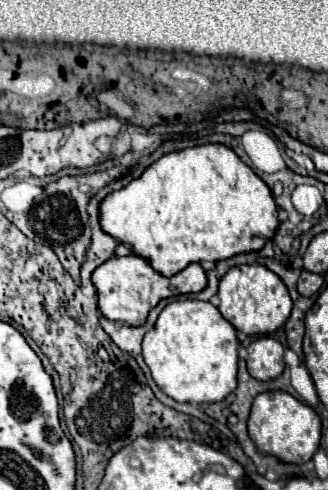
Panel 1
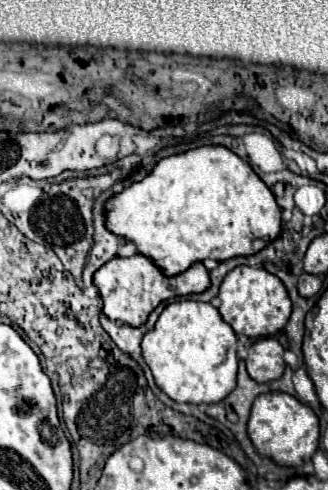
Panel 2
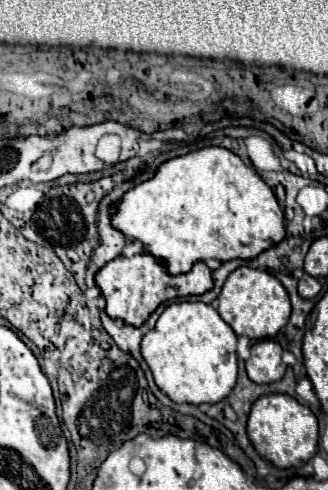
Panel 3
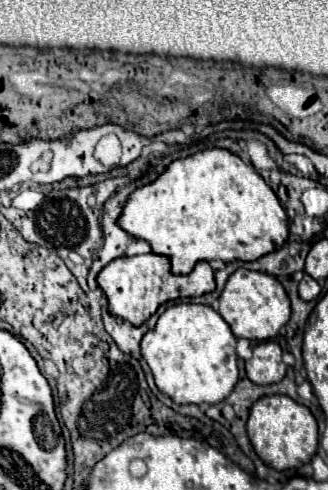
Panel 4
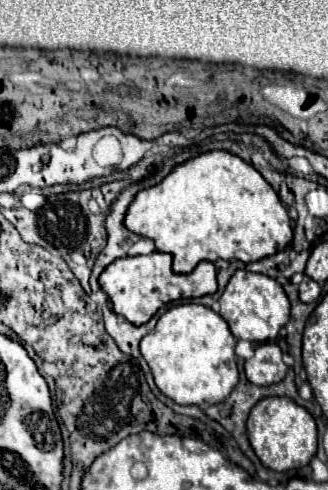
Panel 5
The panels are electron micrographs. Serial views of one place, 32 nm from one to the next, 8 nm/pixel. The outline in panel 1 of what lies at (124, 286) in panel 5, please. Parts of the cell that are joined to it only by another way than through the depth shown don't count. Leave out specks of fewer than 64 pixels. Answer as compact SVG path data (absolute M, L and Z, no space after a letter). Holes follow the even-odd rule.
M132 254L126 258L114 256L114 258L106 260L102 266L98 266L92 272L92 282L98 290L98 306L100 306L102 316L106 316L108 320L118 320L118 322L130 324L130 326L142 326L148 318L148 312L160 300L170 298L170 296L202 292L208 286L208 276L200 264L190 264L176 276L166 278L160 272L156 272L152 268L152 264L148 264L148 260Z

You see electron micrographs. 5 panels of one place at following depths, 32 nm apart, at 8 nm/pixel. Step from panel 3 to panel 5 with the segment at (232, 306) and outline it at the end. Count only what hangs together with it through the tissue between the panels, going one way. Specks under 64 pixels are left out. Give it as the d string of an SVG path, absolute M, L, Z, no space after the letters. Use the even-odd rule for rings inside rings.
M248 270L234 272L218 302L220 302L220 316L226 320L232 336L238 340L250 340L256 344L272 342L276 340L280 328L286 326L290 318L290 302L284 290L276 284L276 280Z

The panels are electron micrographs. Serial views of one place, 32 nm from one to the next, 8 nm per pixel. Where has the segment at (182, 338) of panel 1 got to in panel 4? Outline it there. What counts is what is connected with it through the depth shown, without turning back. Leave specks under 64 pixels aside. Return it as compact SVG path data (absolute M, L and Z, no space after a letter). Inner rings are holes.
M174 304L158 318L156 328L146 332L142 338L142 356L148 362L158 390L172 398L176 404L218 404L222 402L238 382L238 364L236 364L236 338L224 318L204 304Z

